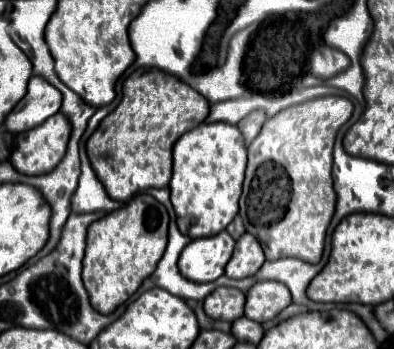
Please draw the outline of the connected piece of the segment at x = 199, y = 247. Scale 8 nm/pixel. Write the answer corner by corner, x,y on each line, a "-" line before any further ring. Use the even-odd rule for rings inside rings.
223,232
223,234
215,234
211,238
197,238
197,240
191,240
181,256
179,256
179,272
193,280
193,282
213,282
217,280
223,272
225,272
225,264
229,262
231,258
231,252
233,252
233,246
235,246
235,240

